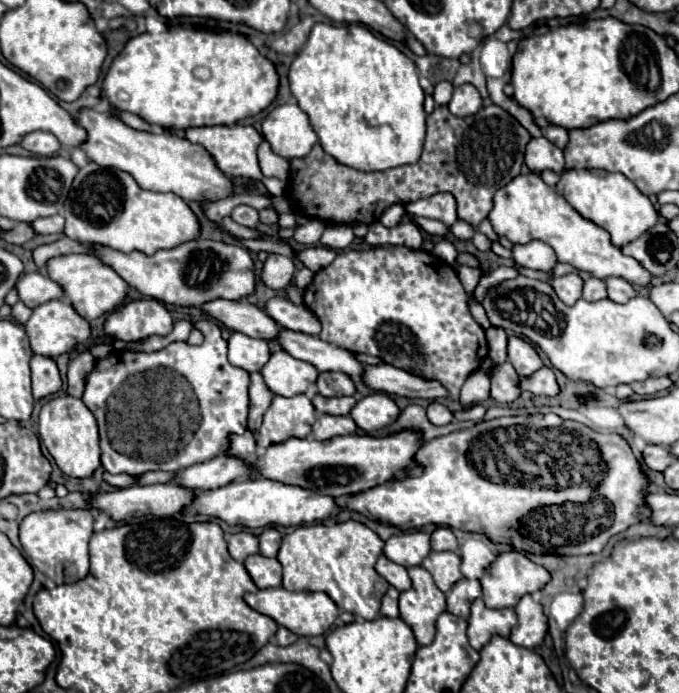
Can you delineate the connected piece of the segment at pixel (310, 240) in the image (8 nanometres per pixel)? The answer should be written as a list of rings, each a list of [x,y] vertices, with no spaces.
[[[312,219],[304,225],[300,225],[295,229],[293,240],[300,245],[310,246],[316,245],[320,240],[326,224],[318,219]]]

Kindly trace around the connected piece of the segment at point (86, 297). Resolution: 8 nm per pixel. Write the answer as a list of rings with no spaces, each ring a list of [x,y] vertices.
[[[64,255],[50,259],[46,275],[64,287],[66,299],[70,299],[76,311],[88,321],[112,313],[112,309],[120,307],[126,301],[126,295],[130,291],[130,285],[110,265],[104,265],[104,261],[100,261],[100,257],[96,255]]]

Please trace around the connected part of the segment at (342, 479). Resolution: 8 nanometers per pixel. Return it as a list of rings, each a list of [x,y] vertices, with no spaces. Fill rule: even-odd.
[[[404,429],[386,437],[372,435],[338,435],[328,441],[316,441],[314,437],[306,439],[288,439],[282,445],[272,445],[266,453],[256,459],[256,475],[298,485],[310,489],[320,495],[350,495],[364,493],[364,489],[372,489],[388,481],[388,477],[400,477],[404,469],[408,469],[408,461],[412,461],[412,453],[420,449],[424,443],[424,435],[418,429]]]

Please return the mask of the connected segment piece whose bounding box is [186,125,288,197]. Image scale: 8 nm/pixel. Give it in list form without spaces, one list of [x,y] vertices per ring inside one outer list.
[[[218,125],[218,127],[188,127],[186,129],[186,139],[202,145],[212,159],[216,161],[216,167],[228,175],[228,177],[244,177],[244,179],[261,180],[268,191],[275,197],[281,196],[288,185],[287,181],[281,181],[276,178],[266,178],[260,173],[258,167],[258,157],[256,149],[262,143],[262,135],[250,127],[250,125]]]

